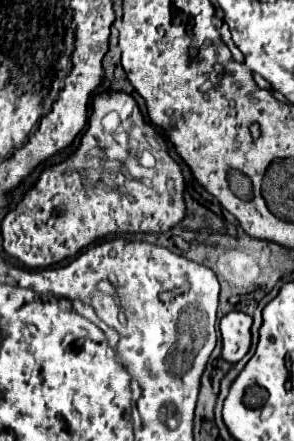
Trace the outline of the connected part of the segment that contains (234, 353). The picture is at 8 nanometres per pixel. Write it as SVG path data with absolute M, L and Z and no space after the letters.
M229 312L220 320L219 328L222 339L221 358L241 360L251 346L251 316L243 312Z

